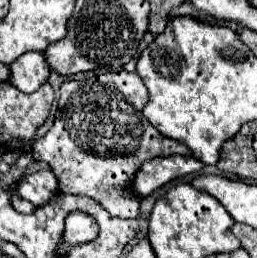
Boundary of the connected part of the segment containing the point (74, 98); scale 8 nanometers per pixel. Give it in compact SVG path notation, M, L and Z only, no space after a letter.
M93 72L89 78L65 80L57 118L51 130L33 142L33 158L51 164L61 192L89 196L111 216L137 218L141 196L131 190L137 168L157 156L189 156L189 148L161 136L145 120L145 104L147 88L135 72Z

